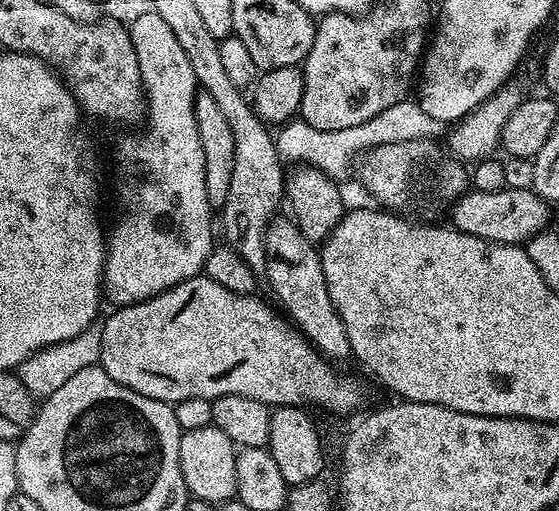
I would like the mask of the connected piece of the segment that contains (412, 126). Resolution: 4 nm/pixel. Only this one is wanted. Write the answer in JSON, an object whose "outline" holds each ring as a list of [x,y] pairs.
{"outline":[[[403,101],[396,105],[388,105],[388,109],[376,113],[376,117],[372,117],[367,123],[348,129],[321,131],[301,121],[290,121],[277,132],[276,142],[278,153],[283,160],[290,162],[291,159],[291,164],[315,167],[323,171],[325,175],[342,177],[342,174],[349,169],[350,162],[352,162],[352,167],[356,156],[371,147],[392,144],[396,141],[434,139],[439,137],[438,135],[445,136],[447,131],[447,124],[436,121],[436,117],[428,117],[428,113],[424,113],[424,109],[418,102]]]}

